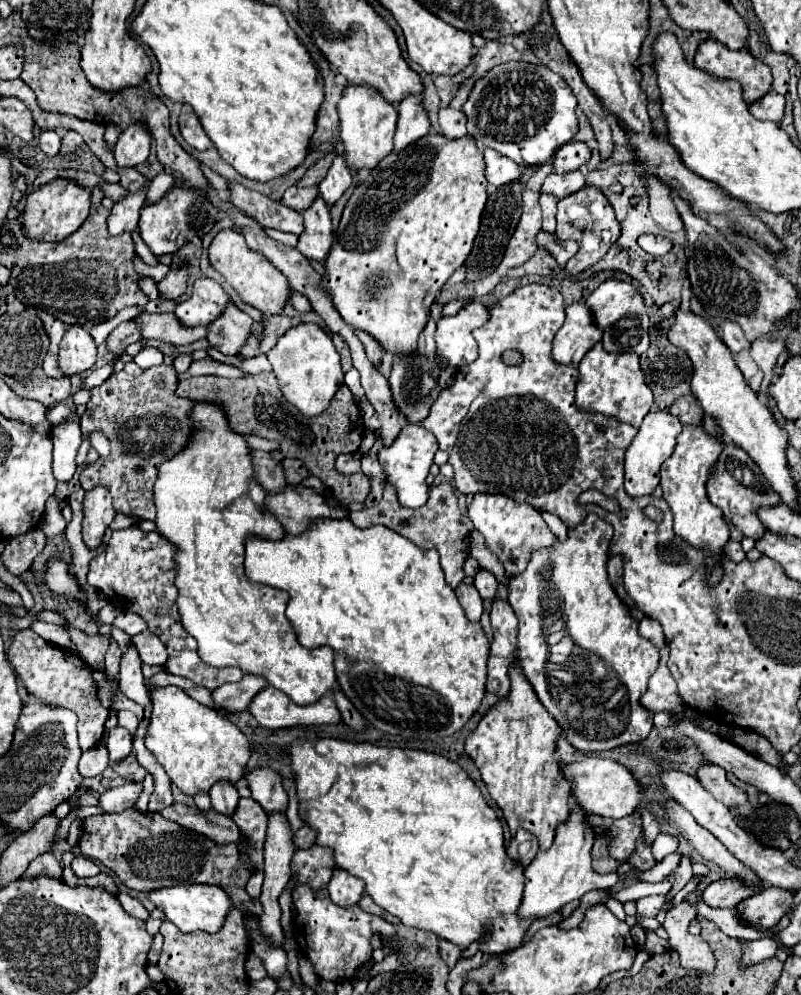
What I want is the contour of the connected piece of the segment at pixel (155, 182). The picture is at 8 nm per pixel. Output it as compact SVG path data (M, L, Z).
M165 172L157 174L147 186L147 202L155 202L163 198L173 186L175 186L175 178L171 174L165 174Z

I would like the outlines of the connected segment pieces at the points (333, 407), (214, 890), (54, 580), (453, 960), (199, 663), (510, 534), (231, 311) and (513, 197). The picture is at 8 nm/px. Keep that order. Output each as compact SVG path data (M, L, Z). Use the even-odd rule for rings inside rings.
M273 372L245 376L237 380L223 380L217 376L187 378L179 382L177 396L221 404L227 410L227 418L233 430L241 434L255 434L255 436L279 442L285 458L299 458L313 476L323 480L323 484L331 490L331 496L337 498L337 502L349 504L353 510L363 506L363 500L369 494L369 480L365 478L365 474L345 476L335 470L335 458L339 454L357 452L361 438L363 438L363 428L357 422L357 418L353 418L353 412L359 412L359 406L351 390L345 384L333 396L329 410L313 418L303 416L293 404L285 400L285 396L281 394L277 386L277 378Z
M173 886L157 890L149 896L155 902L155 906L165 912L167 920L171 920L183 934L191 934L197 930L207 934L219 932L225 924L227 914L231 912L231 898L219 886Z
M51 558L49 566L47 566L45 578L47 578L47 584L49 584L49 588L51 588L53 592L67 594L67 596L71 596L77 604L81 604L81 600L83 600L83 590L77 586L75 578L69 574L67 564L65 564L63 560Z
M441 940L439 942L439 952L441 952L441 958L445 960L445 964L449 966L449 970L453 970L453 966L457 964L457 960L461 958L461 948L451 944L451 942L445 942Z
M139 528L115 530L105 550L91 560L87 582L99 588L109 598L111 604L115 604L121 610L131 610L147 622L149 630L157 634L161 642L167 646L167 652L169 652L169 660L165 664L167 672L175 676L183 676L207 690L215 690L221 684L241 680L243 672L237 668L215 668L205 664L197 654L197 642L193 642L193 636L185 634L181 626L181 618L177 614L177 604L175 604L177 600L175 572L177 570L175 570L173 554L175 554L173 544L161 540L159 532L147 534Z
M475 494L469 506L469 518L475 530L479 530L485 536L485 544L497 554L509 576L525 570L533 550L551 546L555 540L555 534L549 530L539 510L525 502L515 502L513 498L503 494Z
M235 304L227 306L225 316L207 326L207 340L225 356L237 356L253 332L253 320Z
M513 182L513 186L501 186L501 190L493 190L489 194L489 200L483 210L483 220L479 234L473 242L473 250L467 258L467 280L479 280L489 276L501 262L505 254L505 246L509 244L509 238L513 236L513 230L517 226L517 218L521 216L521 182Z

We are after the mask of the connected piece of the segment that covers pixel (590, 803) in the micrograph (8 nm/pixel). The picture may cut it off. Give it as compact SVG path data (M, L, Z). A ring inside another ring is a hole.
M583 756L583 758L579 758L579 762L569 764L563 770L563 776L573 786L571 792L573 792L575 800L589 814L607 816L607 818L625 818L629 814L633 814L639 808L639 804L643 802L643 798L645 798L643 786L633 776L633 772L629 768L625 768L623 764L615 762L615 760L601 760L601 758Z

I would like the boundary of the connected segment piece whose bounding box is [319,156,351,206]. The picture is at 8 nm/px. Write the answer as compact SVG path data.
M337 156L331 170L329 170L329 174L319 184L321 198L325 200L327 206L333 206L349 186L351 186L351 174L349 174L349 170L345 166L345 160L341 156Z

